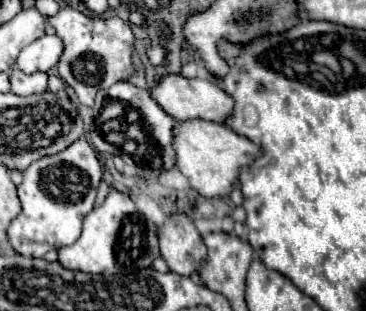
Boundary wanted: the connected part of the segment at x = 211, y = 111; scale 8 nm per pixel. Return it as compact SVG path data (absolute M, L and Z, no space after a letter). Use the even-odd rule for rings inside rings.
M166 74L162 76L152 88L150 96L158 102L158 106L170 114L174 120L188 120L188 118L204 118L212 122L224 122L228 114L232 114L232 98L220 90L220 86L206 78L184 78L180 74Z

